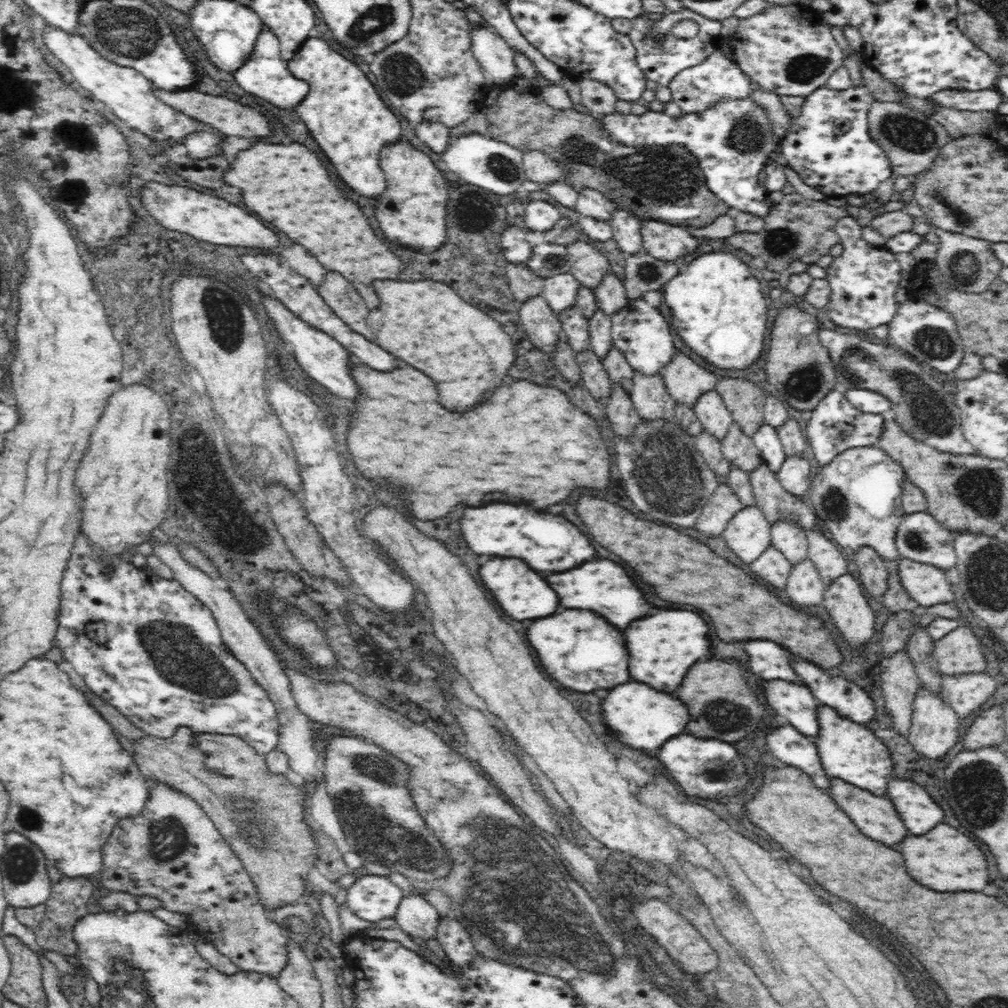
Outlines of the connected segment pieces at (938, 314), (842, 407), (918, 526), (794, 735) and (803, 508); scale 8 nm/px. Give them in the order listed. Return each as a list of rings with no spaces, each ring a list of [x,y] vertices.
[[[909,298],[898,307],[898,312],[888,323],[888,340],[918,358],[926,366],[932,366],[941,373],[952,376],[961,363],[965,353],[954,317],[937,306],[928,304],[923,299]]]
[[[837,387],[828,392],[820,401],[818,406],[811,410],[811,415],[807,420],[806,436],[814,458],[818,464],[824,466],[832,462],[838,454],[842,454],[848,448],[876,446],[880,447],[880,434],[884,428],[886,420],[884,414],[866,413],[854,408],[850,401],[845,397],[843,389]]]
[[[925,511],[907,514],[897,526],[895,536],[900,558],[935,566],[943,572],[948,572],[951,568],[956,567],[957,554],[953,540],[953,532],[942,526],[933,515]]]
[[[784,725],[771,730],[768,736],[766,736],[766,742],[768,742],[768,748],[776,758],[780,758],[782,762],[786,762],[790,766],[796,766],[796,768],[808,772],[808,776],[810,776],[816,786],[830,788],[831,777],[823,769],[816,743],[812,738],[802,735],[792,725]]]
[[[762,463],[756,470],[749,473],[756,504],[765,514],[766,520],[772,525],[781,519],[797,522],[806,531],[819,526],[815,513],[809,509],[800,497],[796,497],[784,490],[766,463]]]

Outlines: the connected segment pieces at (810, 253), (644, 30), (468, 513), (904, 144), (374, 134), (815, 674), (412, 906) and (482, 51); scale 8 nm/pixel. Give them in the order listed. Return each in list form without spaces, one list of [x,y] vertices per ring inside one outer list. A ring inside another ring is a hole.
[[[798,193],[786,194],[780,204],[771,206],[770,213],[764,217],[765,226],[761,232],[735,233],[722,242],[754,256],[760,268],[780,272],[793,261],[812,265],[825,254],[829,254],[830,248],[839,242],[834,229],[843,217],[850,217],[850,213],[844,208],[830,206],[825,200],[806,200]]]
[[[684,7],[679,12],[666,12],[659,20],[651,20],[646,15],[640,15],[632,19],[632,30],[627,34],[633,45],[636,47],[636,62],[642,69],[647,80],[652,80],[660,86],[667,86],[673,76],[682,72],[685,68],[695,67],[700,64],[716,47],[718,47],[718,40],[721,37],[720,30],[722,25],[720,21],[714,21],[703,17],[689,8]],[[680,20],[692,20],[700,25],[700,32],[694,38],[682,40],[674,36],[670,32],[674,22]],[[654,34],[659,34],[661,39],[659,43],[654,41]]]
[[[488,504],[482,508],[466,508],[460,518],[460,530],[470,550],[476,554],[494,554],[520,558],[532,570],[564,572],[594,558],[590,540],[566,518],[536,512],[530,506]]]
[[[874,100],[867,112],[870,136],[882,147],[894,175],[918,175],[926,171],[938,156],[943,146],[952,140],[943,124],[936,122],[934,117],[921,115],[908,105],[900,102],[882,102]]]
[[[308,38],[287,65],[294,78],[302,78],[310,84],[308,96],[296,106],[296,110],[322,152],[332,162],[338,178],[360,196],[380,196],[386,190],[386,178],[378,162],[380,150],[382,146],[398,142],[398,118],[384,106],[362,70],[334,52],[328,42],[320,38]]]
[[[792,662],[792,668],[800,676],[802,685],[809,689],[821,705],[833,708],[838,714],[860,724],[874,718],[874,702],[860,686],[845,678],[829,676],[808,662]]]
[[[408,893],[398,904],[395,914],[396,927],[419,942],[435,938],[441,918],[434,906],[419,893]]]
[[[489,26],[472,27],[471,51],[483,72],[492,80],[493,85],[501,86],[512,82],[518,69],[510,45]]]

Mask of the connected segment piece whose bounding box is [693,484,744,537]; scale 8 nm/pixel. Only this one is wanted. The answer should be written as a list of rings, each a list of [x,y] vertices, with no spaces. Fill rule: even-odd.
[[[720,484],[703,506],[693,526],[706,536],[720,536],[728,521],[744,508],[741,500],[728,484]]]

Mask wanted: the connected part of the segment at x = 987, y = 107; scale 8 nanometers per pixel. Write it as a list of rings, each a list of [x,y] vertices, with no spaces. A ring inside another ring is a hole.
[[[995,88],[986,90],[948,90],[938,91],[931,96],[935,104],[956,110],[968,110],[970,112],[995,111],[1006,99]]]

